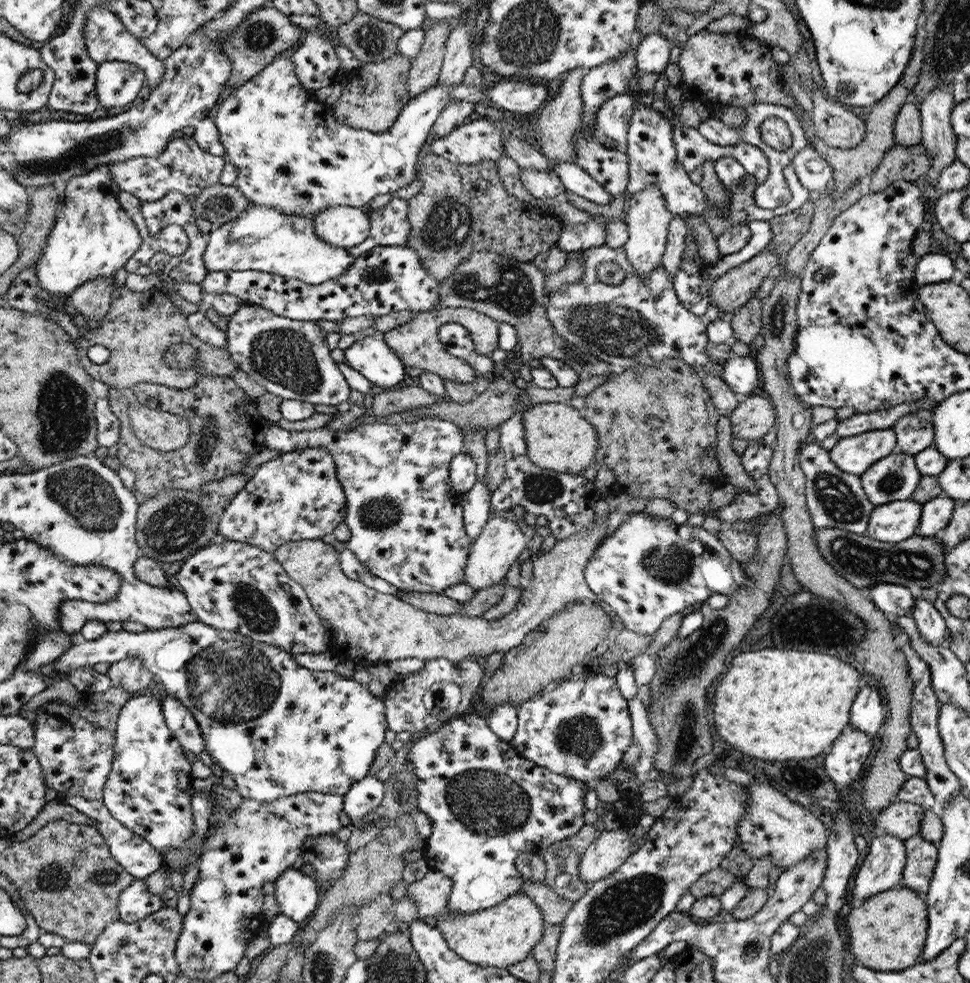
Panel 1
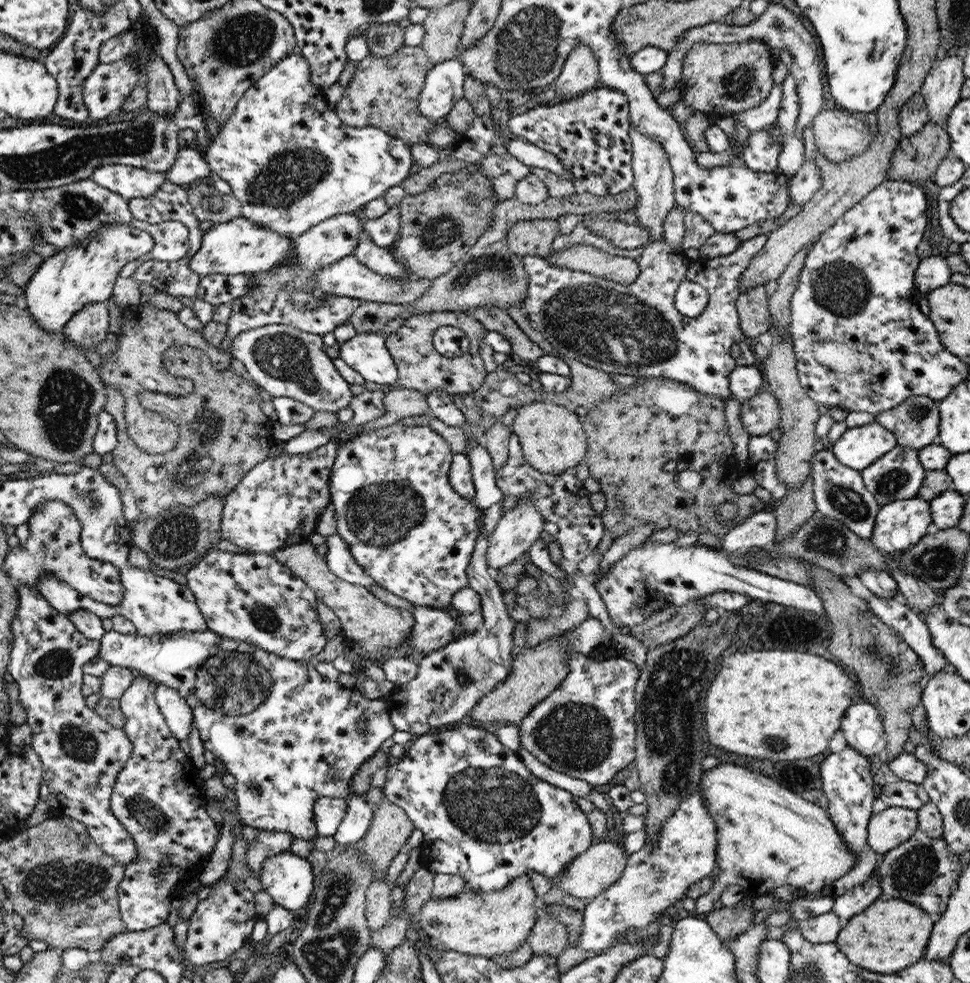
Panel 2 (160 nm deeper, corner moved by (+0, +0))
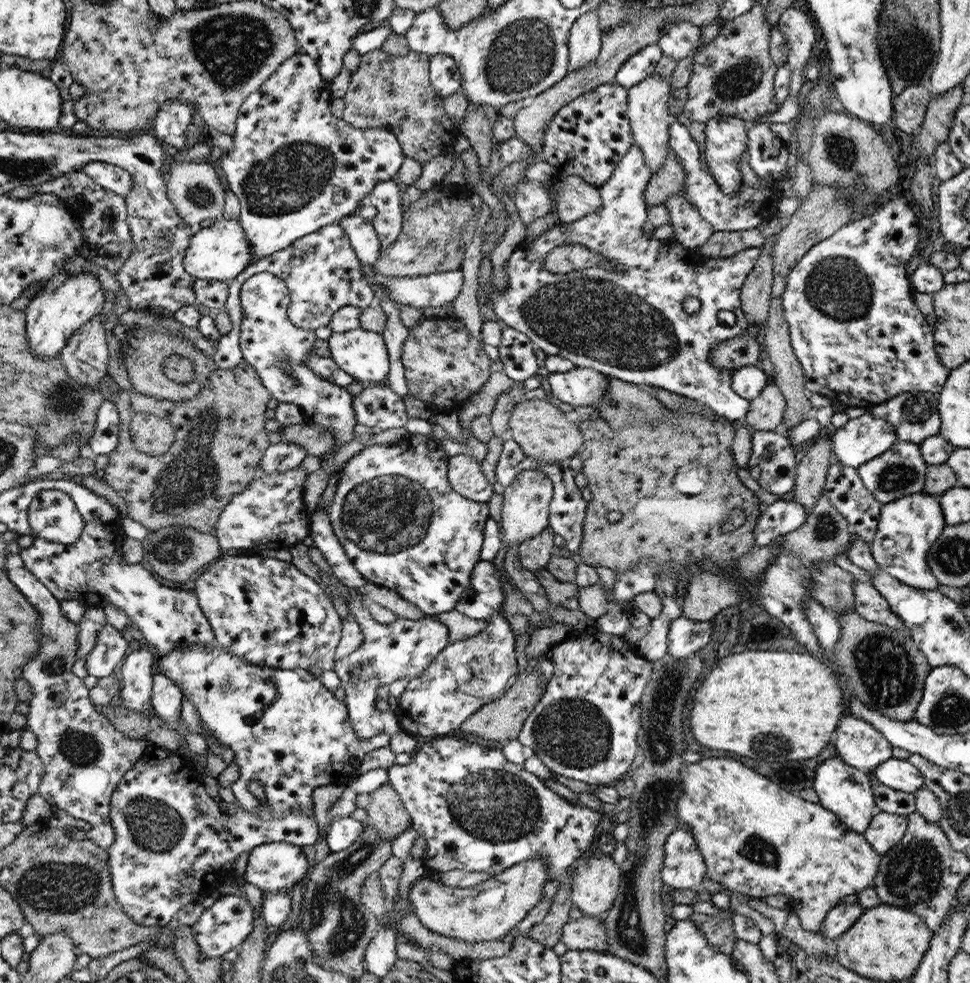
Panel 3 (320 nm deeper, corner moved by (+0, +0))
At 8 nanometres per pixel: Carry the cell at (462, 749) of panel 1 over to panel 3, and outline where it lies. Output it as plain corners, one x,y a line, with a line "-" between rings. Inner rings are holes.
451,734
434,737
431,742
426,742
420,745
419,748
416,747
412,753
412,760
407,766
394,764
390,769
386,770
386,772
390,786
396,790
396,793
402,798
407,811
411,813
411,827
416,830
418,837
422,836
422,838
426,840
426,851
422,856
422,860
426,868
432,871
440,871
443,873
458,869
467,872
487,872
490,873
491,876
494,876
515,864
522,863
523,860
526,860
528,857
538,855
547,864
549,880
559,880
563,878
567,868
576,864
576,861
583,856
584,852
594,844
594,838
597,837
598,833
598,826
606,821
603,814
597,811
595,807
585,803
583,798
577,802
577,805
572,804
566,800
566,798
562,798
562,796
550,790
540,778
527,772
524,766
508,762
500,749
484,747
484,745
480,745
480,743
476,743
476,741
470,742
467,739
451,737

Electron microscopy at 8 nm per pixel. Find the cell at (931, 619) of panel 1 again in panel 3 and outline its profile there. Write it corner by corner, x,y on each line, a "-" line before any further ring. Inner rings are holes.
923,491
903,496
881,506
877,533
870,543
871,554
877,566
909,587
931,591
939,582
926,562
926,553
933,542
938,540
946,525
939,496

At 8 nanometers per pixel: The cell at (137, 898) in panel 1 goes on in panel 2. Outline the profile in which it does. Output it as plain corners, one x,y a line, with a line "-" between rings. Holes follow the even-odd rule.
138,673
135,682
119,698
119,707
127,718
123,729
132,741
134,750
131,759
116,779
114,795
111,797
111,809
127,828
127,832
135,838
139,851
139,855
125,866
128,868
128,880
124,880
124,884
119,884
120,908
124,908
123,921
128,924
127,930
132,932
148,930
167,922
172,901
185,894
183,884
198,877
206,858
209,858
208,852
212,852
214,844
218,842
218,838
214,836
220,836
218,826
206,814
204,806
206,795
205,788
202,788
200,782
200,770
190,762
190,758
186,758
186,754
180,750
178,740
172,736
173,732
167,724
166,717
155,700
155,687
153,681

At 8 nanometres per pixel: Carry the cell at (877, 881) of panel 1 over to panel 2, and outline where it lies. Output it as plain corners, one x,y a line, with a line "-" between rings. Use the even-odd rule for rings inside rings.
885,854
878,855
876,868
865,883
846,891
842,896
835,897
833,913
837,915
842,926
853,916
863,912
877,899
882,898
882,889
877,868
884,855

